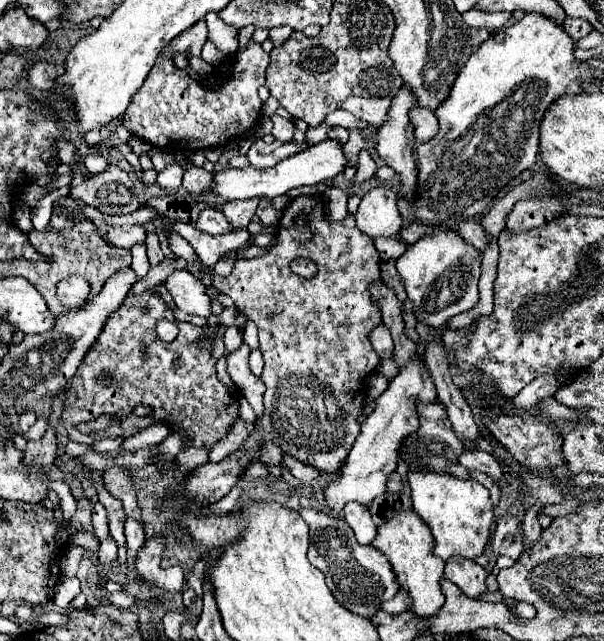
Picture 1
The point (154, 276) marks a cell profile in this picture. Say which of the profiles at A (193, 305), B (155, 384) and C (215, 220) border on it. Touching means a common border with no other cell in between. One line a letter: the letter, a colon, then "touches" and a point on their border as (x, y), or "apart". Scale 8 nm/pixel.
A: touches (173, 272)
B: touches (140, 293)
C: apart

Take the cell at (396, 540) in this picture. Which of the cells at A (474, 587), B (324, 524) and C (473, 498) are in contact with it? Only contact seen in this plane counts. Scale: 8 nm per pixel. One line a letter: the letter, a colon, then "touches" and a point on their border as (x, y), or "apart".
A: touches (443, 569)
B: touches (388, 564)
C: touches (430, 534)

